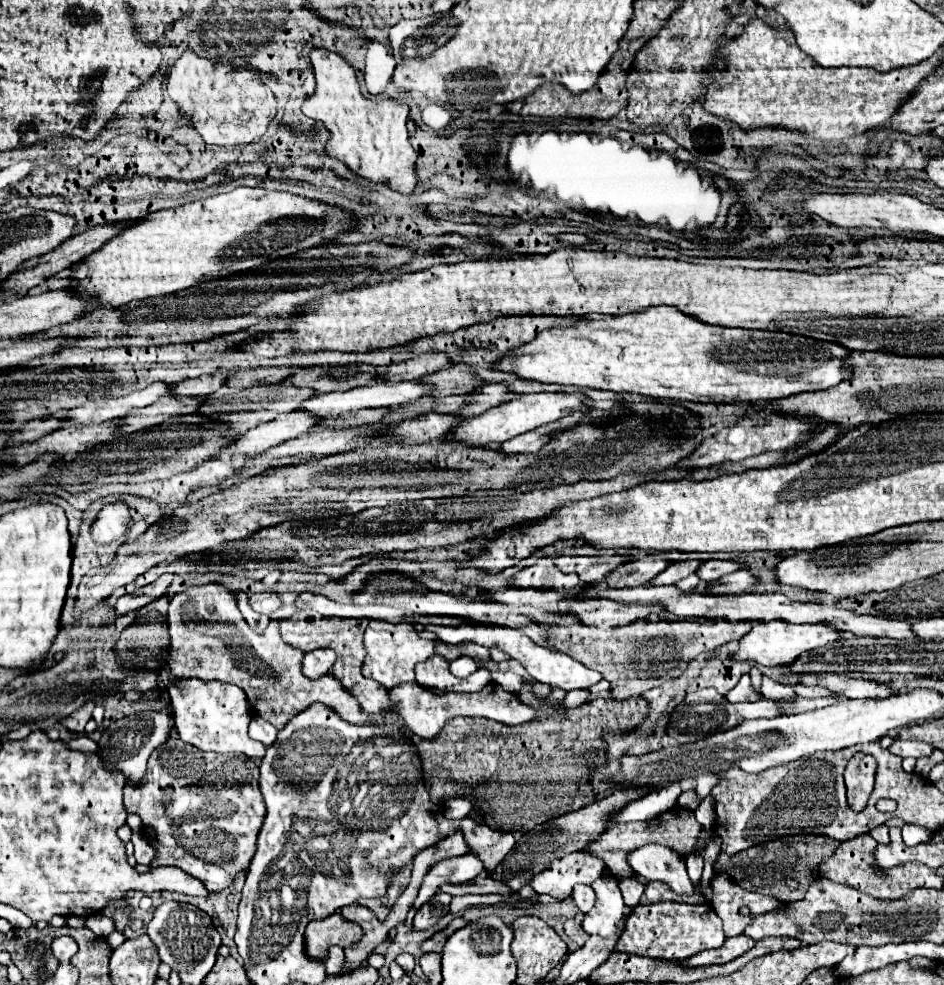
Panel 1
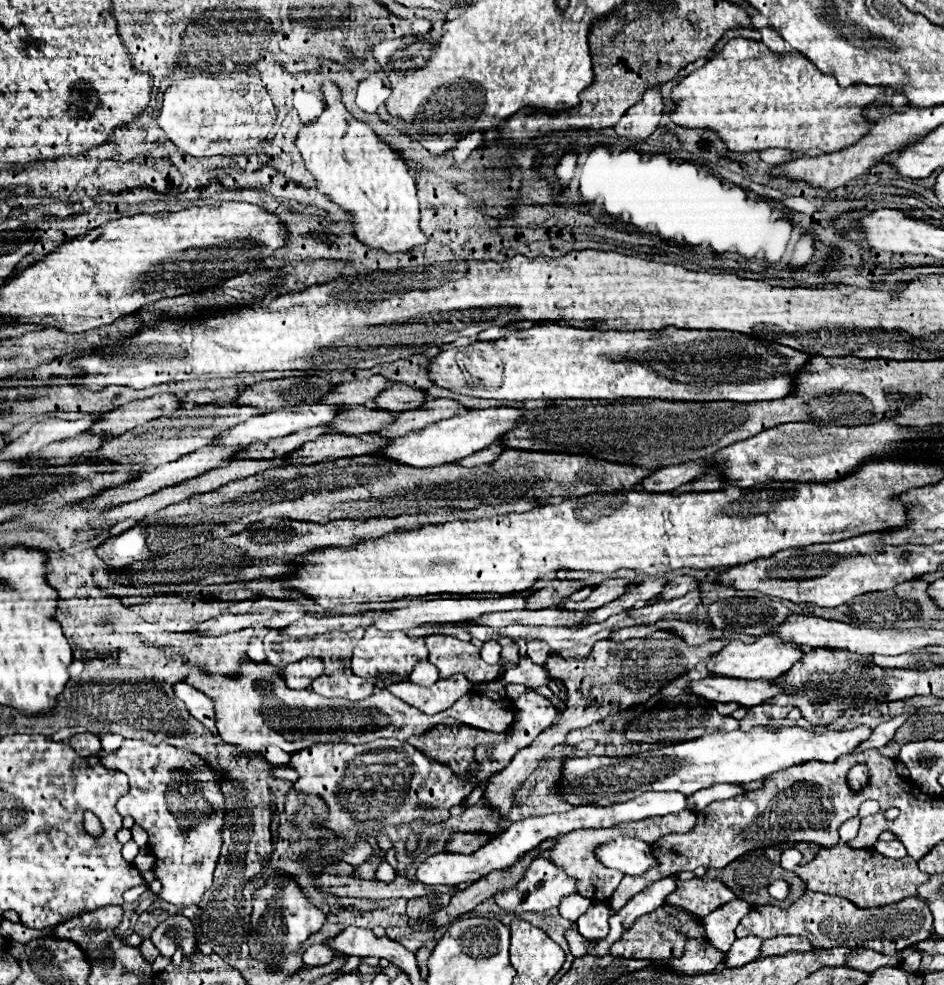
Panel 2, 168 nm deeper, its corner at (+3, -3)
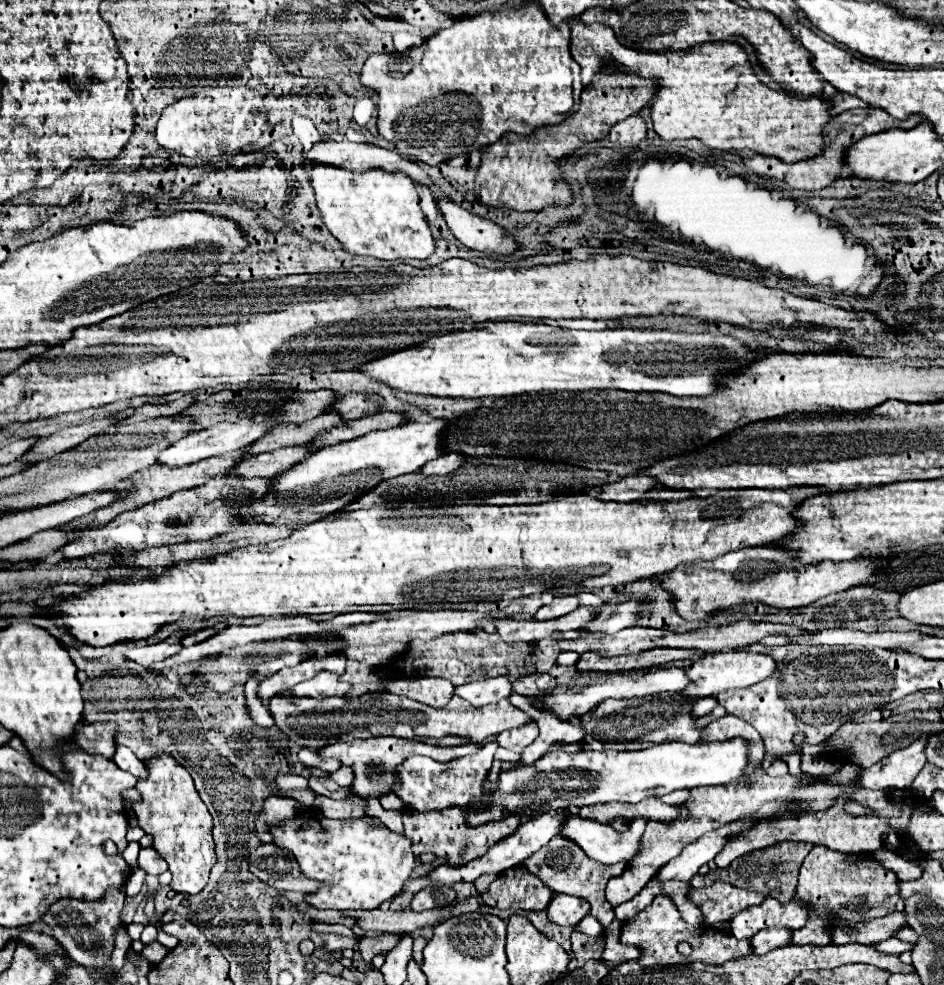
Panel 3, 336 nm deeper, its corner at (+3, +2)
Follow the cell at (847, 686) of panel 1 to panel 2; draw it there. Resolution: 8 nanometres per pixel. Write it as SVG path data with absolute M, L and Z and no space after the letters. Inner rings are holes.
M704 677L686 685L688 693L694 693L706 701L734 701L740 705L756 705L772 697L772 685L766 681L736 681L730 677Z

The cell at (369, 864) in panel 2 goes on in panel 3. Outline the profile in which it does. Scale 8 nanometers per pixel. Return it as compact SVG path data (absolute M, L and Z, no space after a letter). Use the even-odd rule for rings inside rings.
M300 810L294 820L272 826L274 844L290 850L302 872L324 882L324 888L306 898L316 908L338 910L368 910L378 908L384 900L400 894L402 884L410 878L416 858L406 836L394 834L388 828L374 828L366 818L340 822L328 820L318 810Z

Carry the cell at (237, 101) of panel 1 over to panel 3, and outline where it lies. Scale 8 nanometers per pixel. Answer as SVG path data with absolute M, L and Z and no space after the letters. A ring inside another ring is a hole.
M206 86L196 96L186 96L176 100L174 104L166 106L158 124L156 124L156 140L162 148L168 150L180 150L184 156L200 158L204 162L210 162L218 158L220 154L240 150L248 144L254 144L262 132L268 126L268 110L264 108L262 94L246 88L246 86Z

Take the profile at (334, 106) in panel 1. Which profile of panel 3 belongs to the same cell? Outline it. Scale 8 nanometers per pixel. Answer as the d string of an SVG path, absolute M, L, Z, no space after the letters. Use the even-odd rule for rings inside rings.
M310 164L312 188L322 212L326 228L352 254L366 254L382 260L428 258L434 252L430 226L418 206L414 182L402 172L384 172L370 168L368 172L352 172L330 164Z

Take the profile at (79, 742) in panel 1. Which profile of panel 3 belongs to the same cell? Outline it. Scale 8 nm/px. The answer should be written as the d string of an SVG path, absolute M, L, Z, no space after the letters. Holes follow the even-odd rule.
M162 752L144 760L148 776L138 780L136 790L142 800L132 804L138 826L154 838L154 848L168 862L172 872L172 890L178 894L194 896L204 890L210 870L216 862L212 840L212 814L198 796L194 780L188 770L170 754Z

